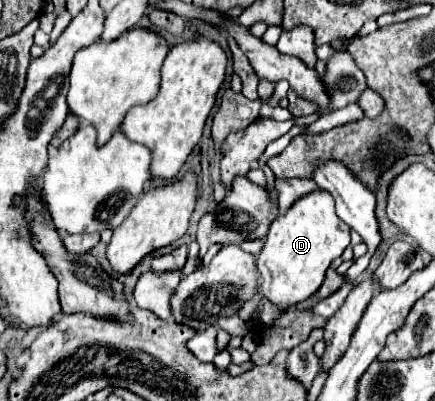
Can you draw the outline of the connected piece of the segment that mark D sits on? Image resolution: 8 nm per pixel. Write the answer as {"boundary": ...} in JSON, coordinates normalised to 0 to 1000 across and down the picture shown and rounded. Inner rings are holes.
{"boundary":[[[726,471],[690,491],[653,536],[639,536],[611,586],[607,621],[593,636],[602,681],[602,726],[648,771],[708,746],[745,701],[759,656],[805,611],[805,566],[772,536],[772,501],[759,476]]]}

